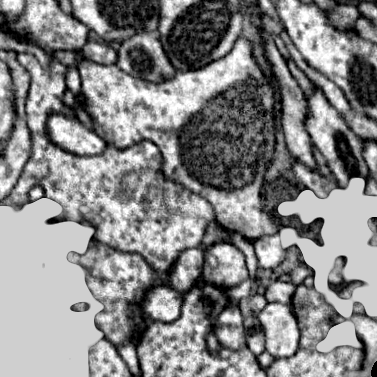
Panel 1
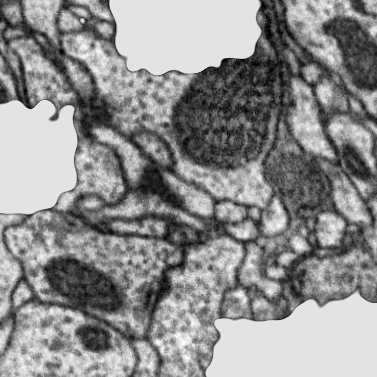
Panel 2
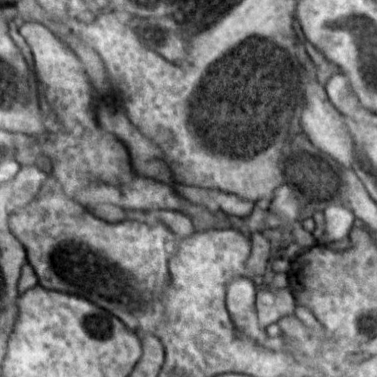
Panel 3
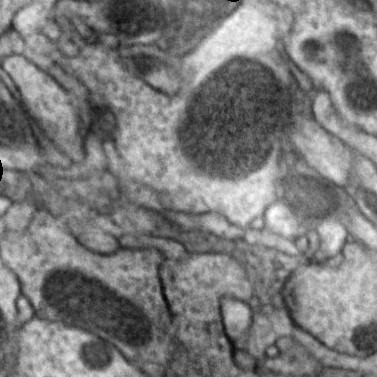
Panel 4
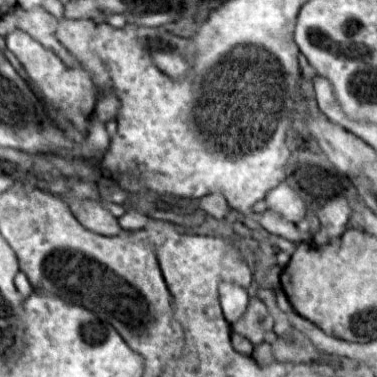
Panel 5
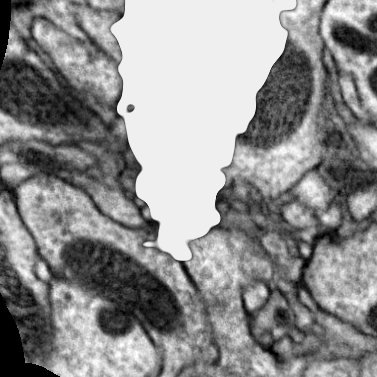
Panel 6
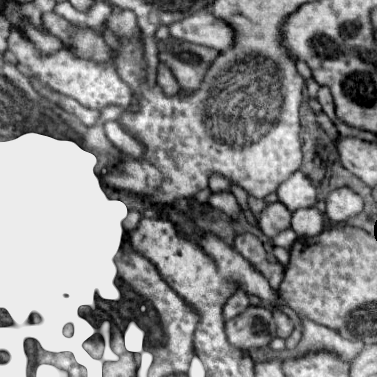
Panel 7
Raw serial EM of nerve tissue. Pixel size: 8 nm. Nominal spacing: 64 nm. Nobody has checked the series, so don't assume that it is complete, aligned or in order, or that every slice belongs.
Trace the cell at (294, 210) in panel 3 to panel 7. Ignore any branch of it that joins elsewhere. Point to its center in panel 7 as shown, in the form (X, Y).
(297, 191)

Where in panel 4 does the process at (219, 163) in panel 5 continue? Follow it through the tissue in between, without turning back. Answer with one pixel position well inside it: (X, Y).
(215, 147)

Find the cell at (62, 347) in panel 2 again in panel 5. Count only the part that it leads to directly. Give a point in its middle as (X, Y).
(71, 354)

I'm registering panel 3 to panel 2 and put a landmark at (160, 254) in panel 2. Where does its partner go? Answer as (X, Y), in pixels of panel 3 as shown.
(166, 245)

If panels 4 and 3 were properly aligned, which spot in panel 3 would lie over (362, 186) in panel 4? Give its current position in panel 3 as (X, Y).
(372, 169)

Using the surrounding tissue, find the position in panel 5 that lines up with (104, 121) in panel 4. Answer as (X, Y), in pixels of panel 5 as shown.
(108, 102)

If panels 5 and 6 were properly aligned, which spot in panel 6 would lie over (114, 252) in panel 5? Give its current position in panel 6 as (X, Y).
(136, 243)

